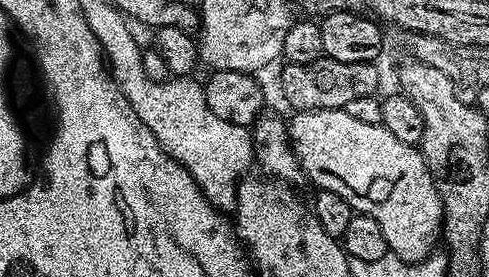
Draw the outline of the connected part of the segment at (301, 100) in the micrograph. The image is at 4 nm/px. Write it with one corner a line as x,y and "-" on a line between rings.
322,55
309,65
286,64
281,73
281,93
294,110
302,109
344,109
351,99
371,97
377,89
376,64
339,63
335,59

